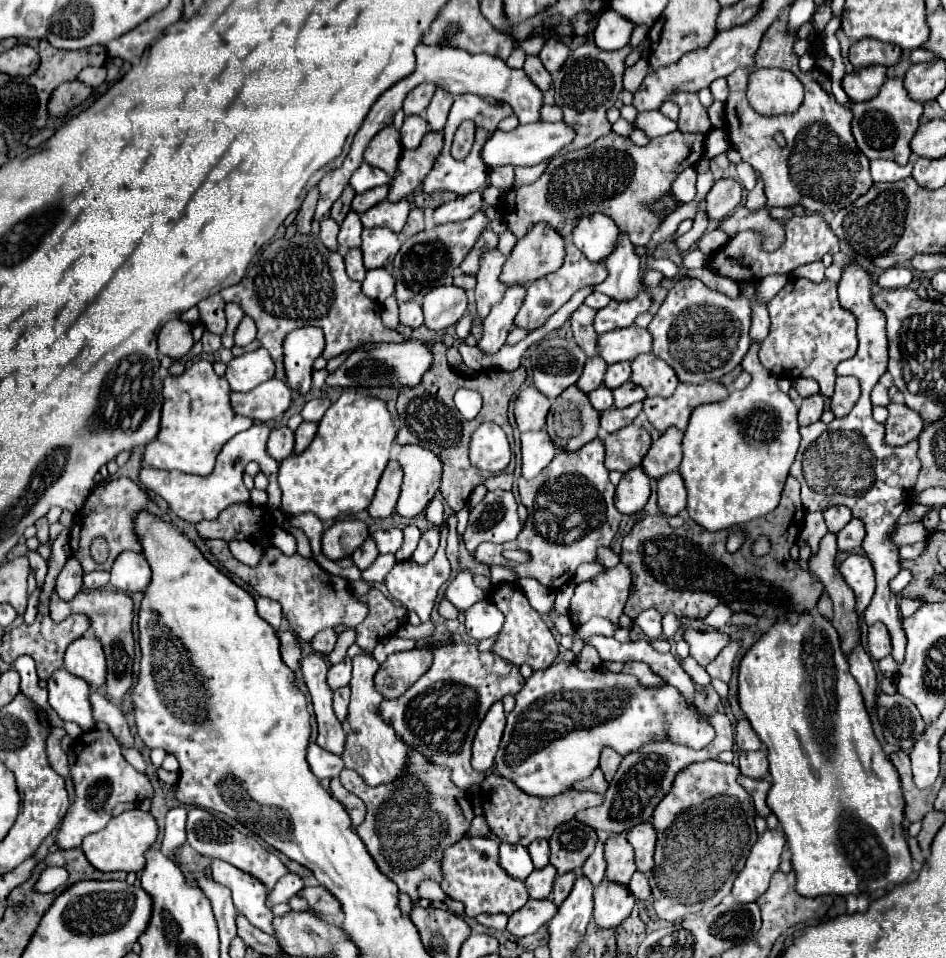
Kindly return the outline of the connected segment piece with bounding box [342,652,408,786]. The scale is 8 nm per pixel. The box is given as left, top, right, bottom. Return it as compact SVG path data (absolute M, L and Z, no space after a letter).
M362 652L352 658L354 670L352 670L352 700L350 700L350 712L348 712L348 722L350 722L350 732L346 738L346 748L342 754L342 760L346 768L356 770L368 786L380 786L386 782L396 782L406 774L408 768L408 746L396 738L394 730L380 718L378 706L384 700L380 692L374 688L374 674L380 668L378 660L370 652Z

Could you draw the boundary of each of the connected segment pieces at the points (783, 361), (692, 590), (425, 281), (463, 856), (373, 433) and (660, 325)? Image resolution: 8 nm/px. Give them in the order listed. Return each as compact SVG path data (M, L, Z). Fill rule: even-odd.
M790 278L788 284L768 302L768 312L770 312L772 326L770 326L768 338L762 342L758 352L762 366L782 378L800 378L800 376L814 378L819 384L820 394L830 398L834 394L834 380L836 380L834 370L838 362L852 358L854 350L858 348L854 314L850 314L848 310L842 310L836 294L836 282L822 280L820 284L814 284L804 278L798 278L798 280Z
M792 476L786 480L778 508L742 526L742 530L748 532L748 540L736 554L724 548L728 536L724 530L708 532L696 526L694 520L686 520L682 528L672 528L668 516L646 516L622 542L620 560L630 568L634 586L624 614L634 620L640 612L656 608L660 614L672 612L676 616L704 618L718 604L726 604L734 612L748 610L758 618L770 616L774 620L812 612L824 594L824 586L788 554L790 546L798 540L804 516L806 510L800 502L800 484ZM762 536L770 538L770 552L754 556L752 544Z
M482 208L468 220L454 222L454 224L440 224L440 226L434 226L432 230L422 230L420 234L406 238L402 242L400 252L394 258L394 278L396 278L398 302L406 302L406 300L420 302L422 296L428 294L432 288L448 284L452 280L452 272L460 266L460 262L472 250L474 242L484 232L488 222L490 220Z
M448 846L442 852L442 890L446 896L460 900L466 906L466 916L478 916L482 912L512 914L520 910L526 900L526 886L522 880L510 878L500 866L498 846Z
M353 389L344 392L320 420L312 444L302 454L280 462L282 510L290 516L312 512L322 522L334 522L366 510L372 502L398 430L384 400Z
M680 278L668 292L666 300L662 302L658 314L654 316L654 322L650 322L648 332L654 338L652 344L652 354L664 360L682 382L692 382L700 384L704 380L720 380L726 374L730 374L744 358L744 354L750 348L750 302L740 296L738 300L730 300L724 294L706 288L700 280L694 278Z

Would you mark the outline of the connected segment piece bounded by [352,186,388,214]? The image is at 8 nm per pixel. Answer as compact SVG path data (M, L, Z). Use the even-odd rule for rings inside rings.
M380 186L380 188L372 188L368 192L362 192L362 194L356 194L354 200L352 200L352 210L362 214L366 212L368 208L376 206L378 202L386 200L386 194L388 194L388 186Z

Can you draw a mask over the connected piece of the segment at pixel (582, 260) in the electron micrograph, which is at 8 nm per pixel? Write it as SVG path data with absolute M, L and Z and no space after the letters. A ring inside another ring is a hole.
M568 244L566 248L566 258L564 258L564 264L560 270L552 272L550 276L544 276L536 282L532 282L528 288L526 288L526 302L522 304L520 312L516 314L516 320L514 324L516 326L522 326L522 328L528 328L528 330L534 330L538 326L542 326L560 306L564 306L580 288L584 286L596 286L600 284L602 280L606 278L606 266L594 266L584 254L582 250L578 250L574 244Z

